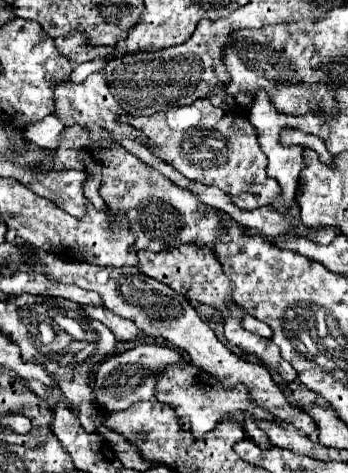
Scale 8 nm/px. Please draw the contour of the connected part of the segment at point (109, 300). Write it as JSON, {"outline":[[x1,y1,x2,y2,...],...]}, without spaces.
{"outline":[[34,248,34,262,38,266,44,268,44,274,50,276,50,280,58,280,64,284,76,284,84,290,94,290,100,294,102,302,106,308,110,308,112,312,130,318,138,330,150,338,164,338,180,348,184,348,190,358,192,364,202,368,204,372,212,374,216,380,220,380,224,386,230,384,244,384,250,390,250,396,262,404,266,410,270,410,276,418,282,418,284,422,292,424,294,428,306,432,306,436,312,436,318,426,314,424,314,420,300,410,298,406,294,406,290,402,290,398,272,382,270,372,266,370,266,366,262,364,252,364,246,362,244,358,232,354,214,334,214,330,208,326,208,322,204,322,198,312,194,310,194,306,180,296,178,292,174,292,172,288,166,288,166,284,144,276,136,266,124,266,124,268,116,268,116,266,92,266,86,262,74,262,74,260,62,260,58,256,54,256,52,252,44,252]]}

